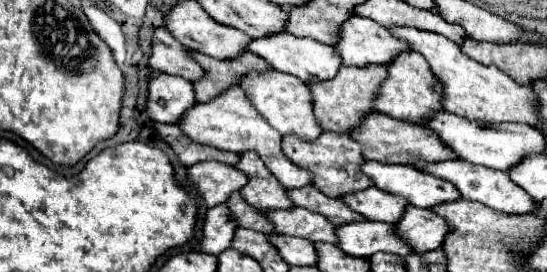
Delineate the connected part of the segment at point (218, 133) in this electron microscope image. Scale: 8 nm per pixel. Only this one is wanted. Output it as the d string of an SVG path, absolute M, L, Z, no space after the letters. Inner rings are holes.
M241 87L227 89L221 93L221 97L209 101L209 103L197 103L197 109L181 121L181 127L193 141L205 141L205 145L217 145L217 149L223 151L235 151L235 153L245 153L245 151L255 151L263 159L263 163L269 167L269 171L279 177L281 185L287 189L301 189L305 185L313 185L313 175L307 169L301 169L293 165L283 149L281 149L281 139L283 135L277 133L253 107L253 103L247 99L245 91Z

